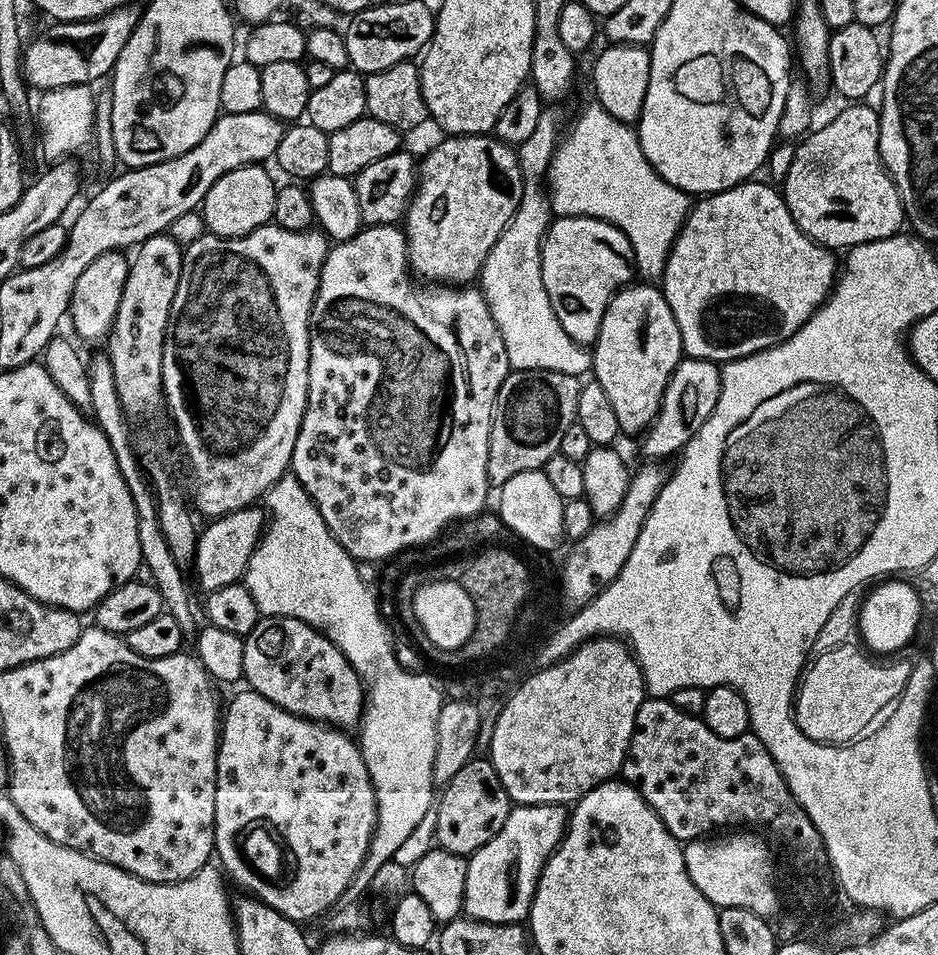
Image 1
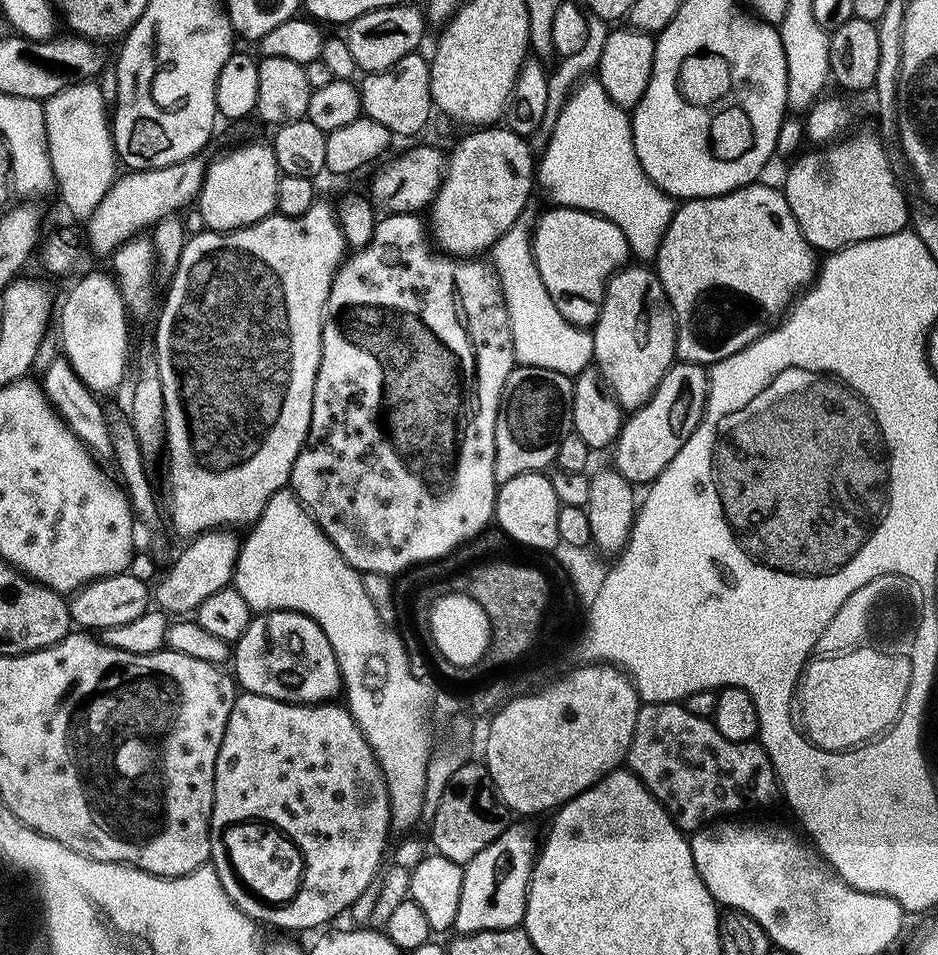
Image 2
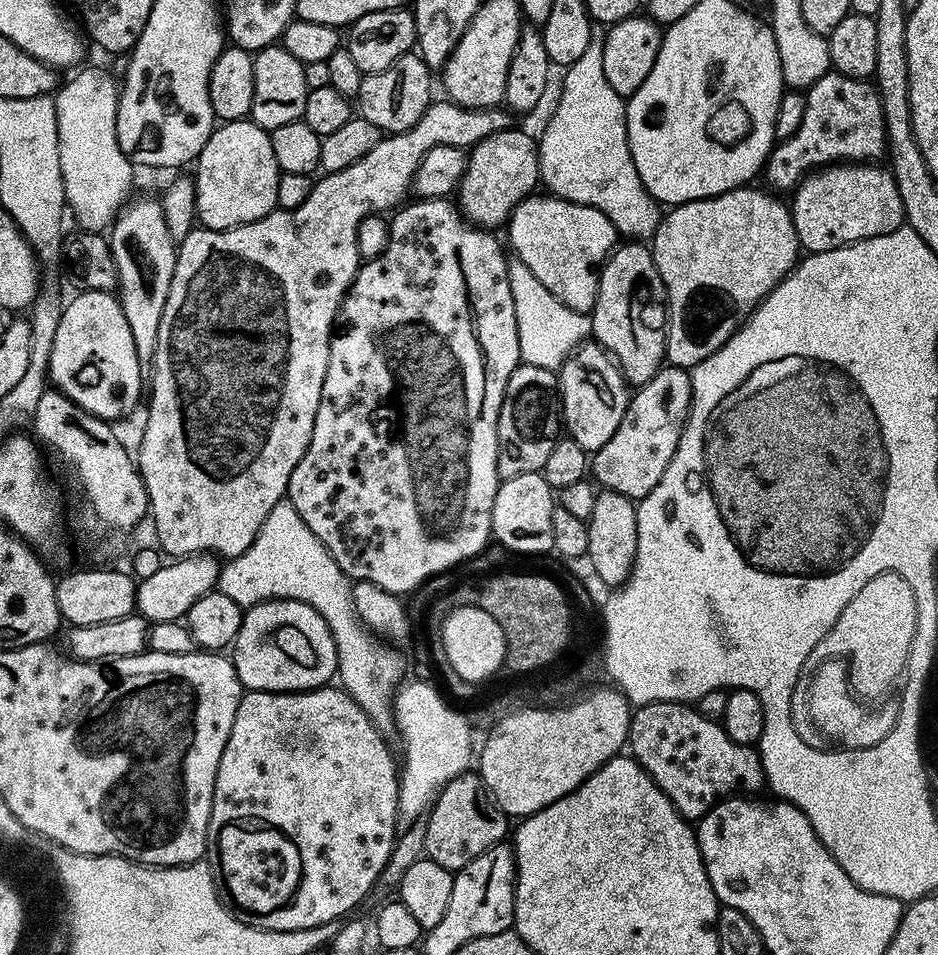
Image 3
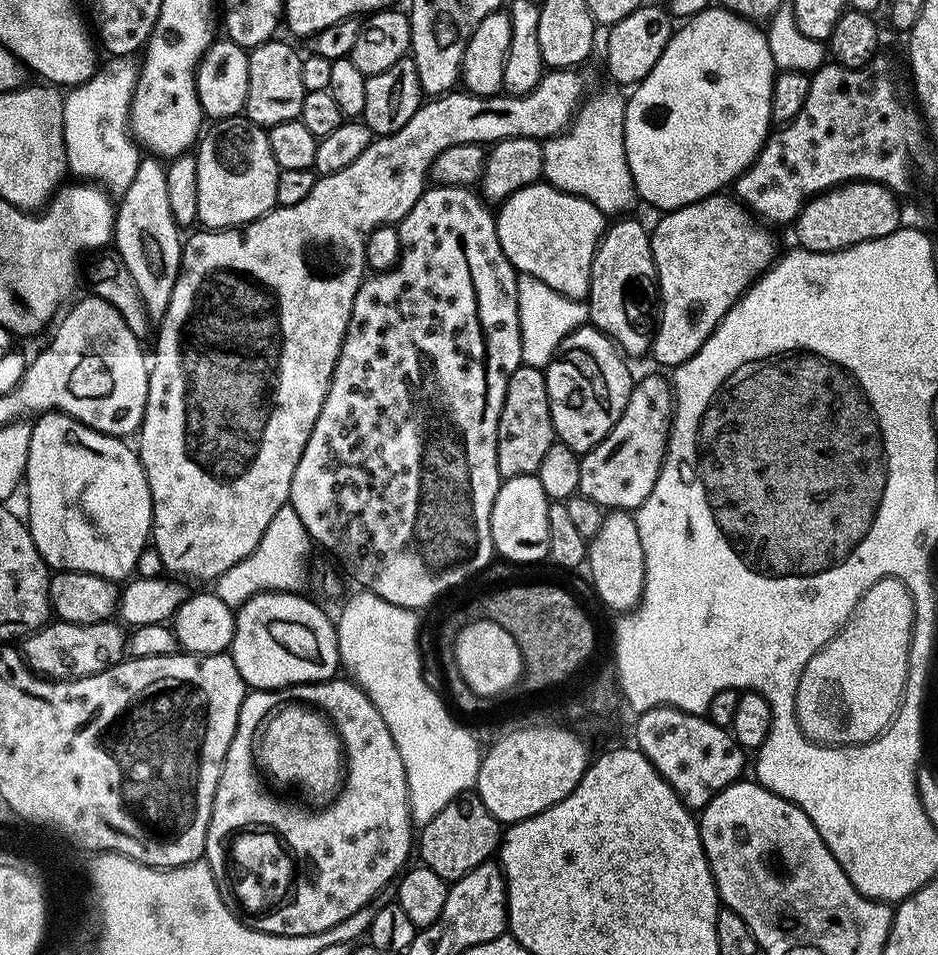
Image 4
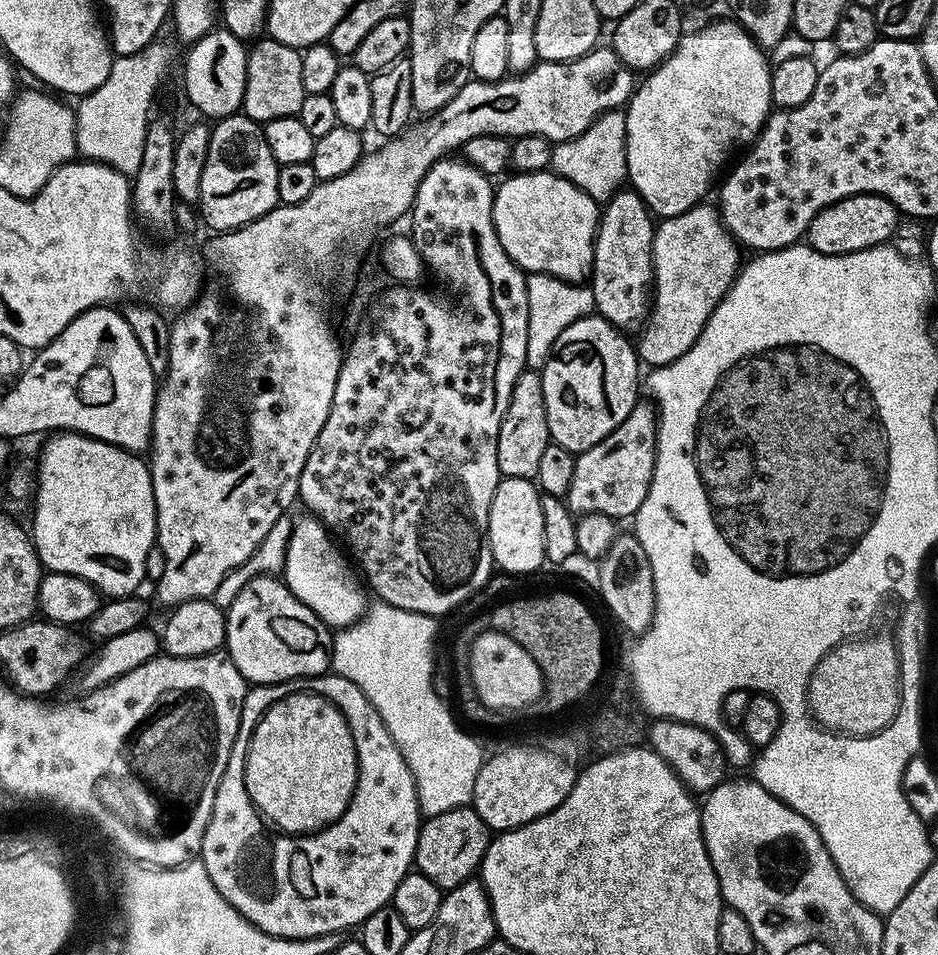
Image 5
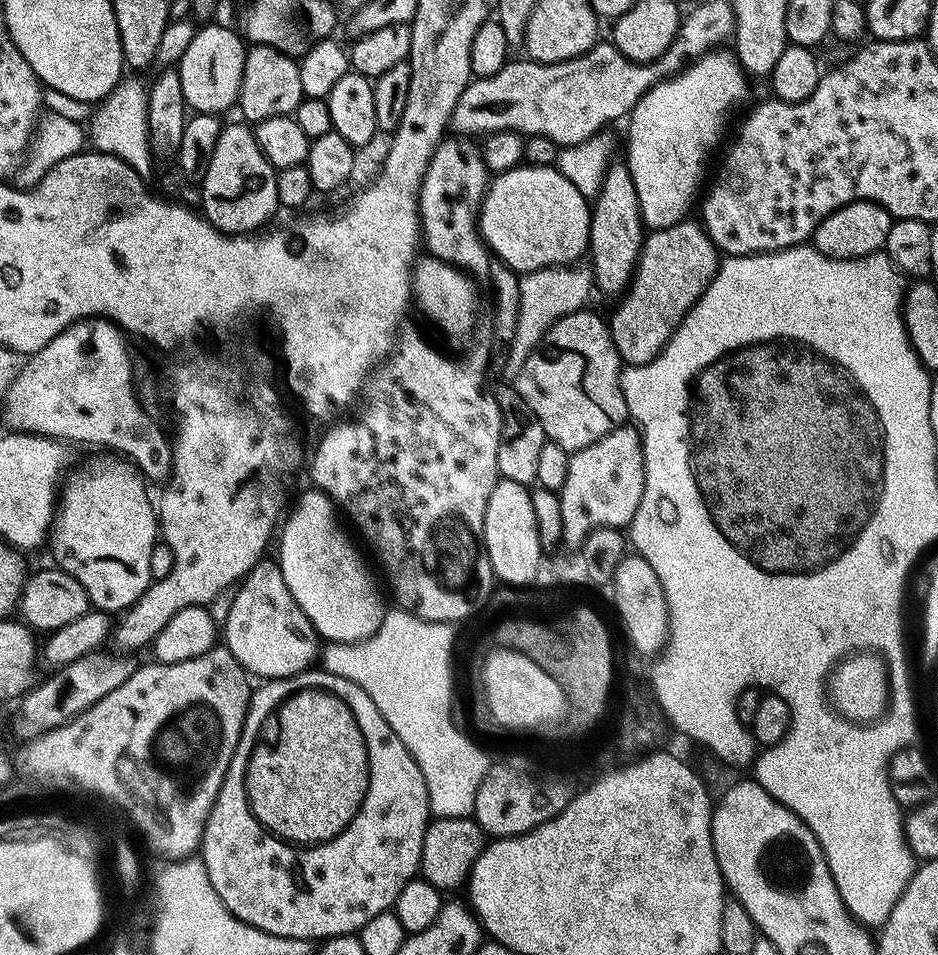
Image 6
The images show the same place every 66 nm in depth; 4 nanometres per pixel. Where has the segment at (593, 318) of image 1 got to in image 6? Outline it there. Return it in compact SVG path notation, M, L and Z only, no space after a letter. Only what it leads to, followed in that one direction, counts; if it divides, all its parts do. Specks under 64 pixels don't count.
M521 166L501 172L484 193L484 203L478 213L478 227L492 253L517 274L536 273L540 268L572 266L579 256L589 251L588 235L592 213L589 201L552 166Z

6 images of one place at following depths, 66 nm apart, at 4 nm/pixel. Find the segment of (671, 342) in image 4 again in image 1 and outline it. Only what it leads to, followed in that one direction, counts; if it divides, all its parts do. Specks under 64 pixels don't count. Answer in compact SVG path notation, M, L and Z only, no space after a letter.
M753 178L691 205L662 277L662 291L682 334L684 356L693 360L740 360L788 340L832 295L838 264L831 251L809 238L794 222L783 195Z

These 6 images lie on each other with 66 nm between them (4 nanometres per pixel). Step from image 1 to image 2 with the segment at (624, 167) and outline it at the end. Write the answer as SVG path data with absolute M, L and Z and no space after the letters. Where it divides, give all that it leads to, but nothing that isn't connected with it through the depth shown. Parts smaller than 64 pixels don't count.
M599 78L581 80L566 102L562 114L558 114L558 122L547 140L544 153L538 156L538 184L544 187L545 194L552 199L551 203L561 208L593 212L596 216L614 222L614 226L622 230L631 255L640 259L637 261L655 261L678 204L648 177L646 170L642 170L642 162L638 162L638 154L634 150L629 113L608 97Z

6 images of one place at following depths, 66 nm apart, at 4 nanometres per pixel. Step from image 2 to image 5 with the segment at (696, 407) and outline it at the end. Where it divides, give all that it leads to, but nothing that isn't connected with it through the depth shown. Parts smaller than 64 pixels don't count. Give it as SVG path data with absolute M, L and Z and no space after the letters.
M633 414L623 420L616 429L611 444L612 452L604 452L605 445L599 444L576 456L574 478L566 497L566 503L573 513L597 512L613 518L632 518L642 506L650 490L652 468L656 465L655 451L644 452L643 418L639 414Z

